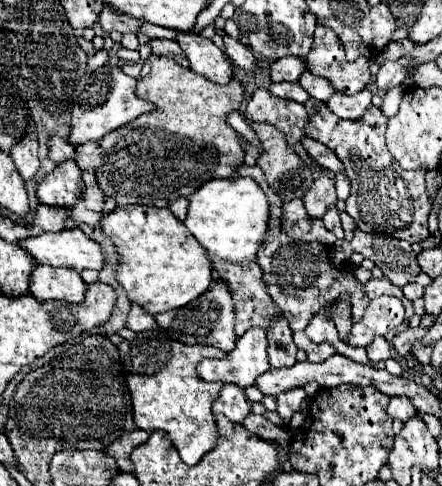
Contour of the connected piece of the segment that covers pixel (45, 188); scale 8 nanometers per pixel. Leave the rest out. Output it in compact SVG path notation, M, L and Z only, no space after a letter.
M75 161L59 163L43 181L35 187L37 199L51 207L71 207L83 195L81 169Z

